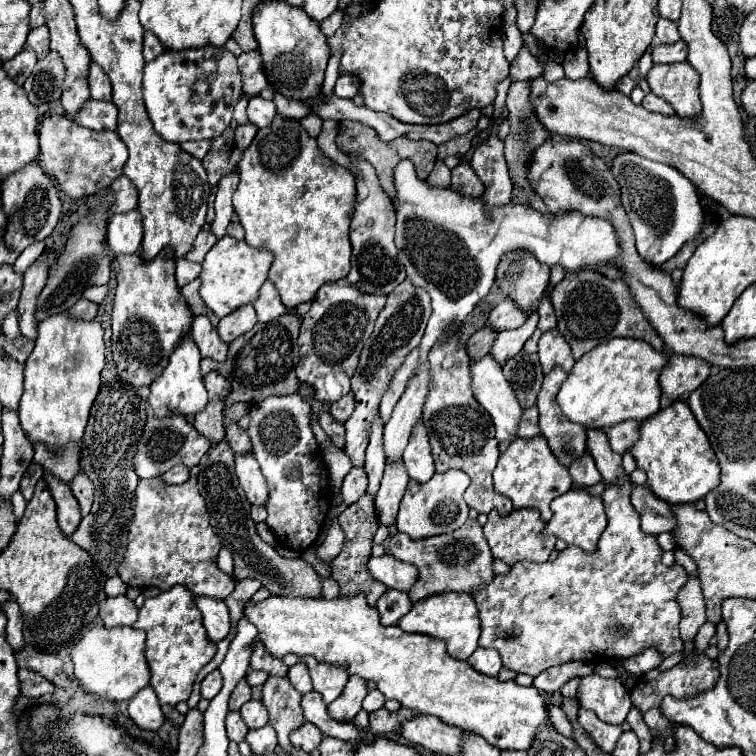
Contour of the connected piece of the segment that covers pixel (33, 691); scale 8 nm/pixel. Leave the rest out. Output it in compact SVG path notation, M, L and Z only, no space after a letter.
M25 668L19 670L19 682L21 682L21 694L27 698L33 698L33 700L41 698L43 694L51 694L55 690L55 686L49 680L45 680L37 672L31 672Z

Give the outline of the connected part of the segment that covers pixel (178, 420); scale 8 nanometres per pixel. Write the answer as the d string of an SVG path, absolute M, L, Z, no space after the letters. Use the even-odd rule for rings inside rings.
M155 416L147 418L147 424L143 428L143 436L137 444L135 454L135 472L139 478L157 478L171 470L175 464L183 464L187 468L193 468L199 464L203 454L211 448L211 442L201 436L185 416L167 416L167 420L159 420Z

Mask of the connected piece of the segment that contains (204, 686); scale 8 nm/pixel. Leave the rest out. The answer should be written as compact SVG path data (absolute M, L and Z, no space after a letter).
M213 670L213 672L207 674L205 680L201 682L201 696L207 698L207 700L213 700L213 698L219 694L221 686L223 686L223 676L221 676L219 670Z

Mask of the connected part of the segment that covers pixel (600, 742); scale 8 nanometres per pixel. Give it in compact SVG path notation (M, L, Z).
M585 708L579 710L579 724L581 724L581 726L585 728L585 732L597 742L597 746L599 746L603 752L607 752L607 754L611 754L611 752L615 750L615 744L617 744L621 732L623 732L621 726L603 724L603 722L595 716L595 712L585 710Z

